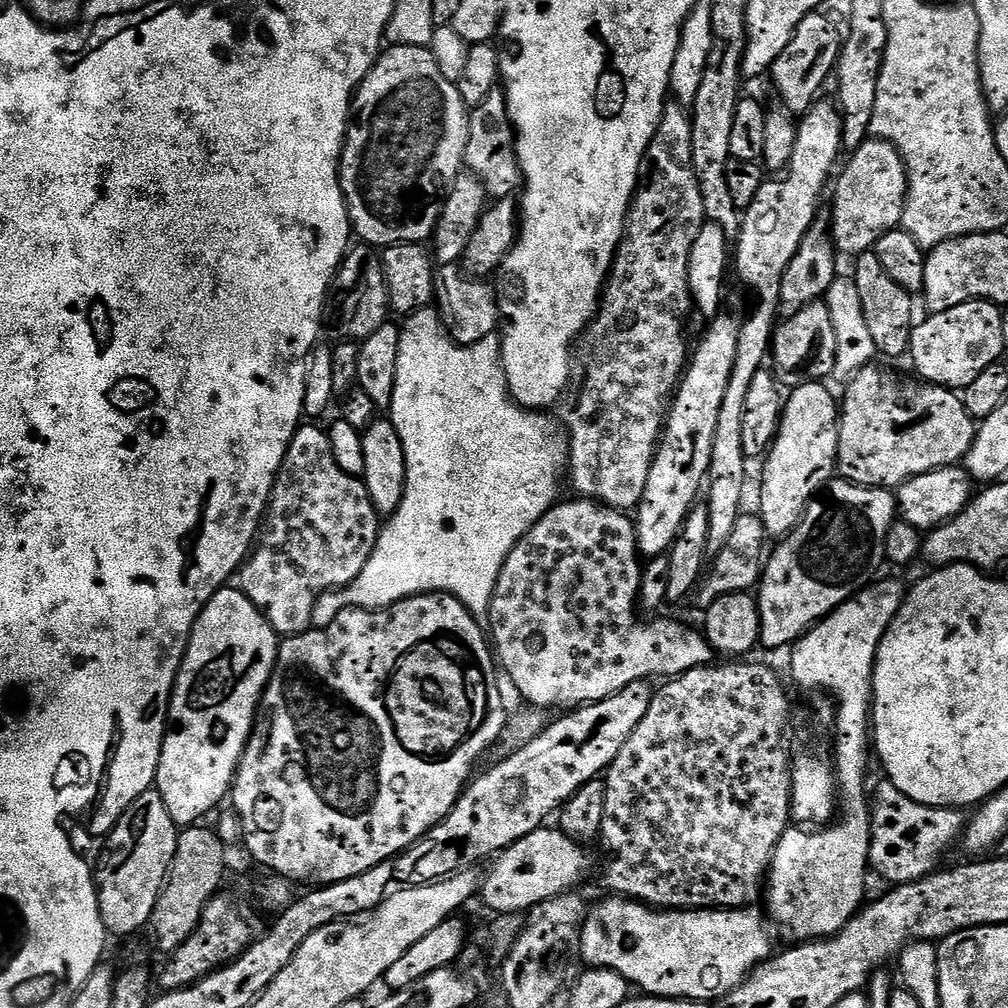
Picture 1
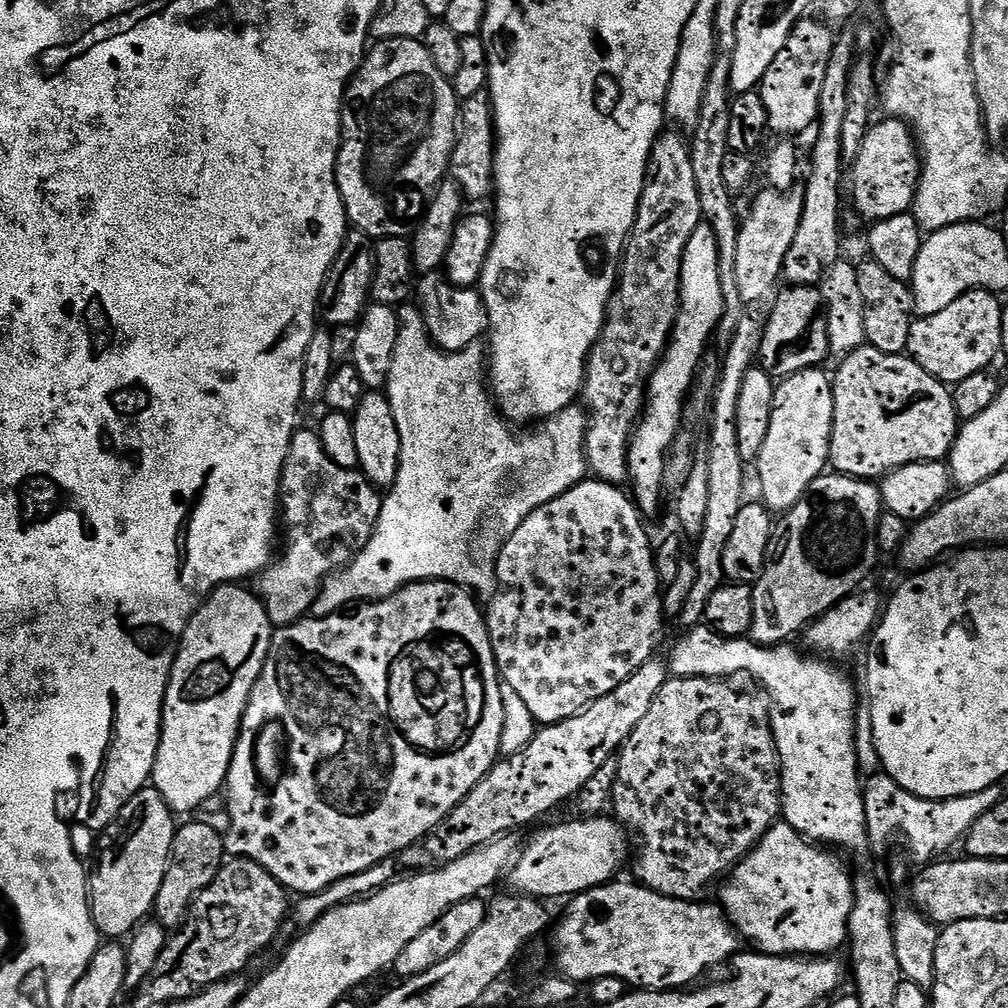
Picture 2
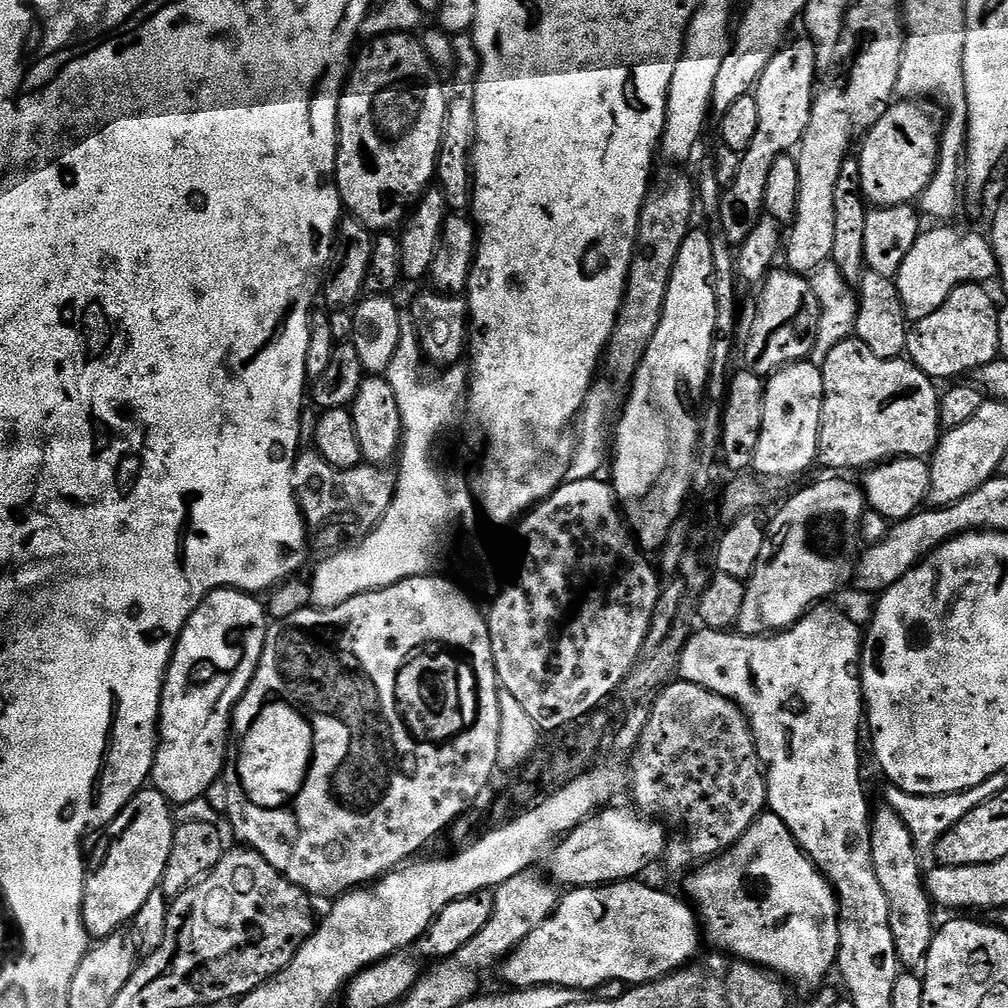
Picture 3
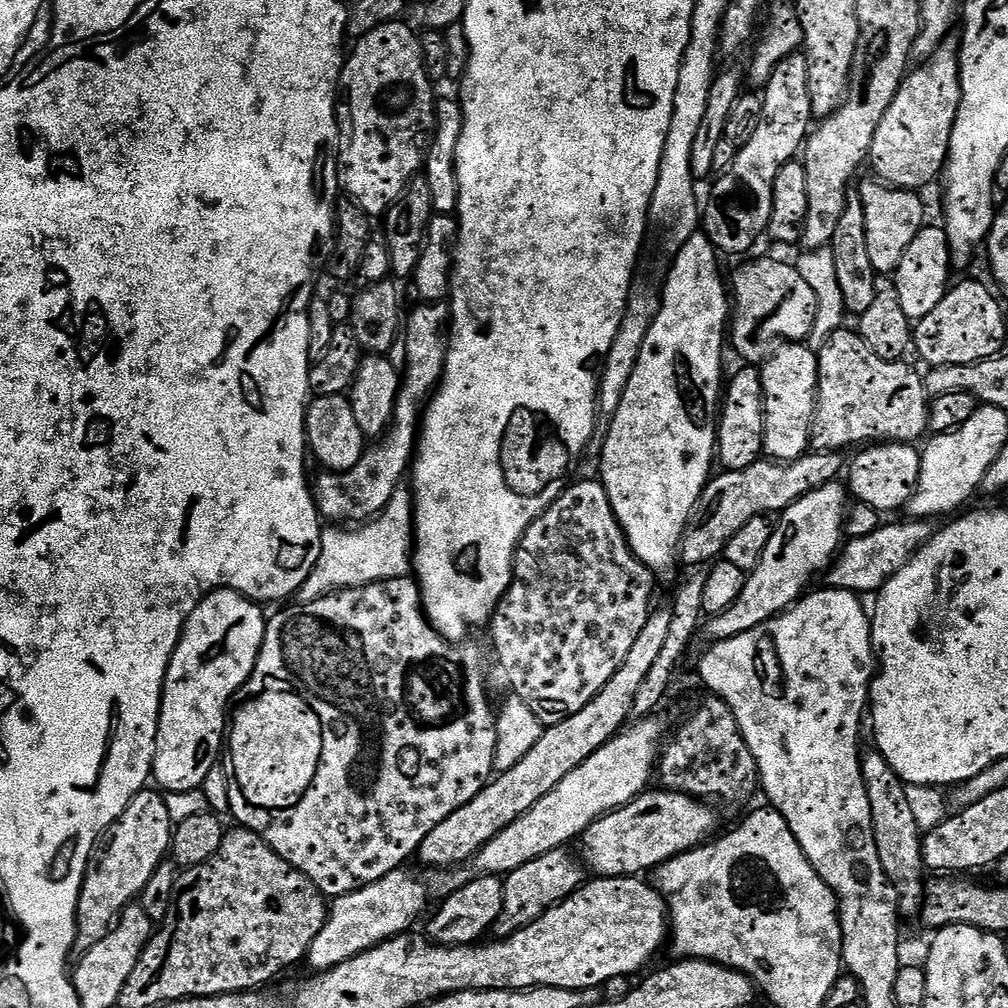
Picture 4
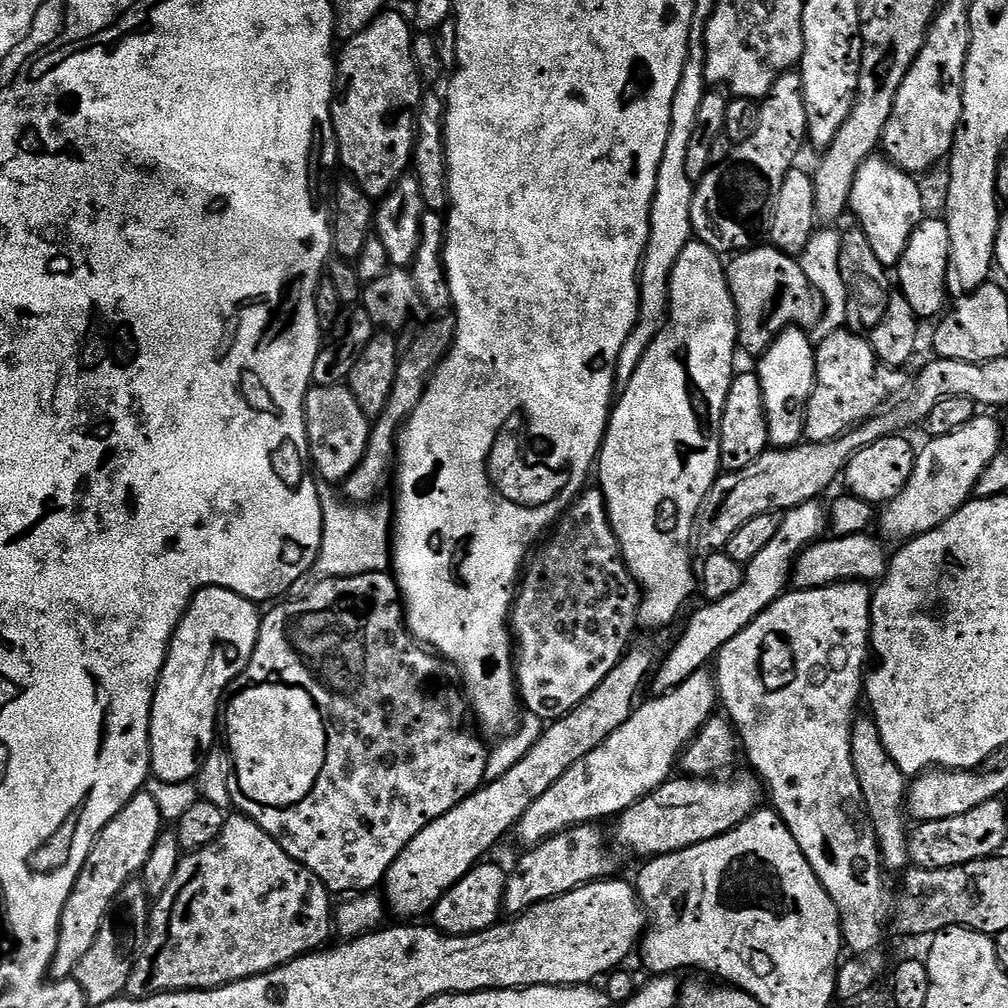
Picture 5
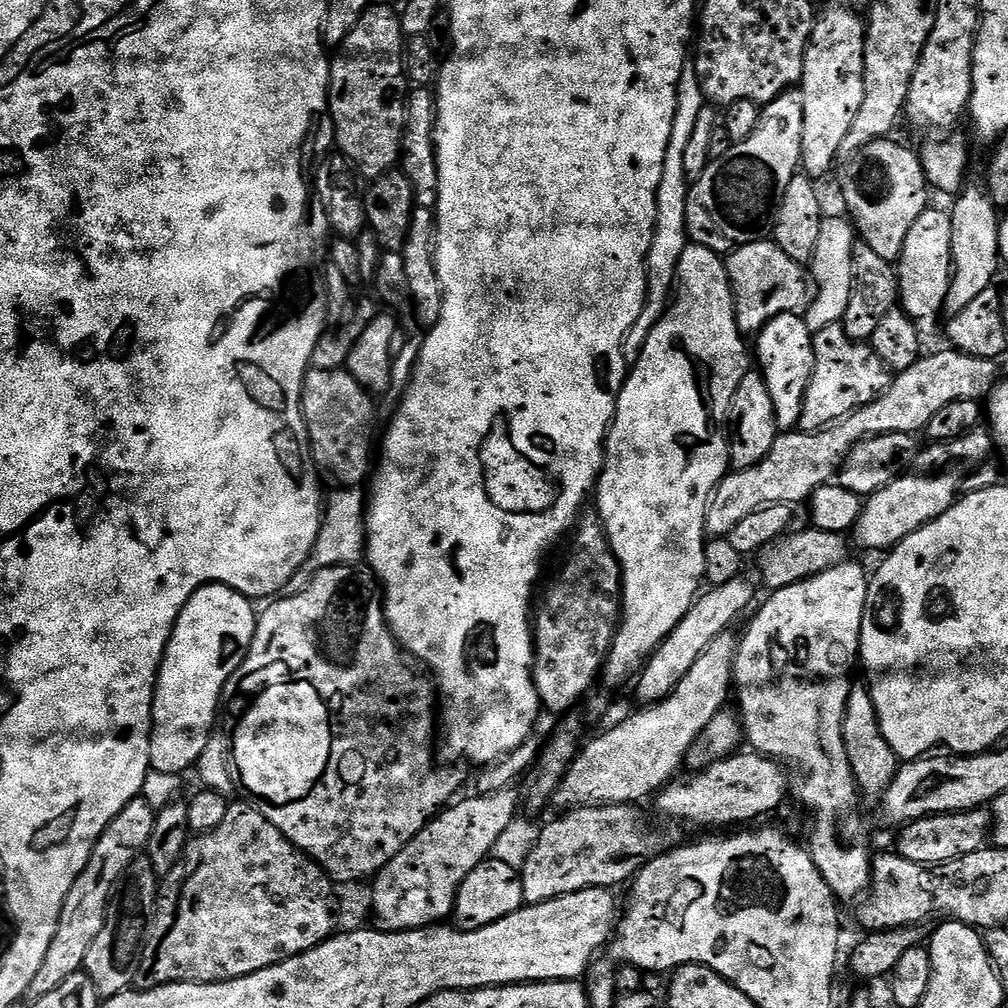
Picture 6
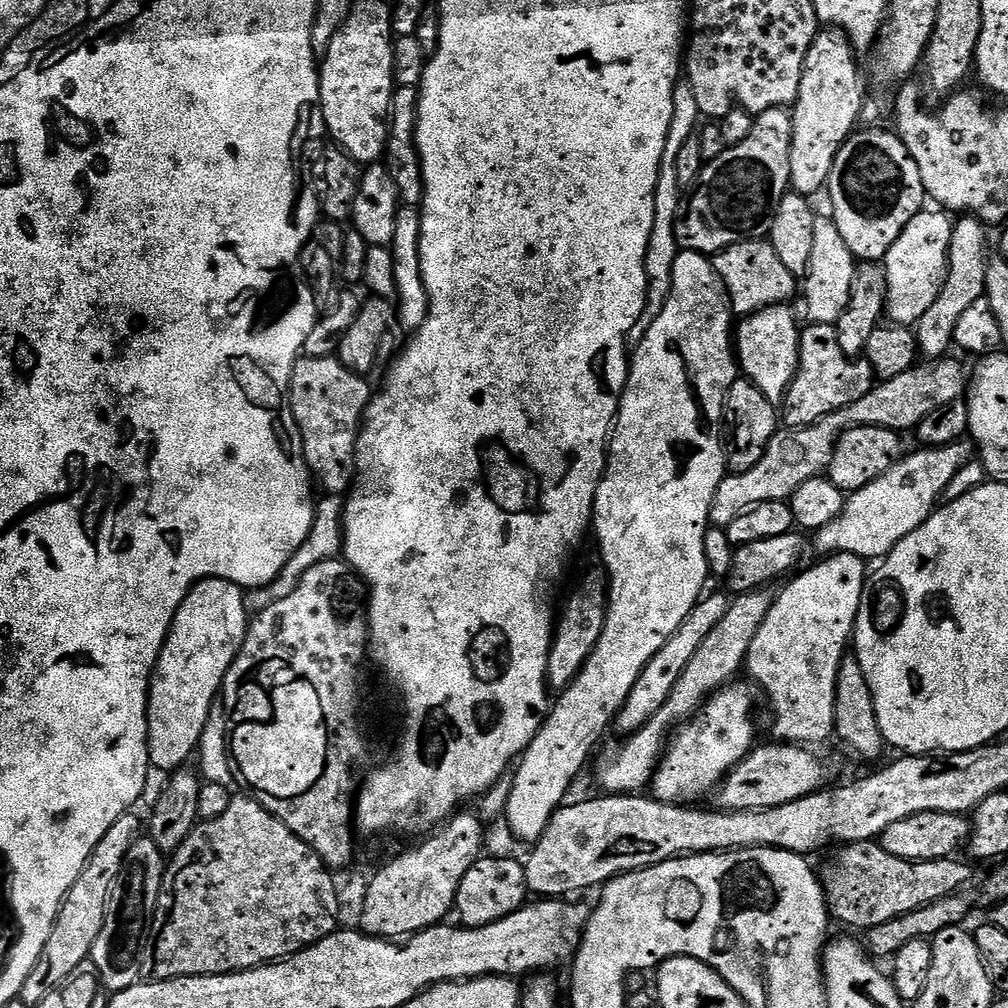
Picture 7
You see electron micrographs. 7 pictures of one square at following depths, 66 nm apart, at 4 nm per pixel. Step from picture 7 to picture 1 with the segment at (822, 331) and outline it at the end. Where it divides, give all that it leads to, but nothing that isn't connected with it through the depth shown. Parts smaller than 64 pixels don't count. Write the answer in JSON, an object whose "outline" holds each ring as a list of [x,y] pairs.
{"outline":[[[869,366],[857,372],[843,389],[844,400],[842,396],[838,404],[840,433],[836,466],[839,475],[863,488],[896,490],[918,474],[959,465],[968,455],[978,427],[959,395],[953,389],[927,382],[900,384],[898,377],[876,367]]]}

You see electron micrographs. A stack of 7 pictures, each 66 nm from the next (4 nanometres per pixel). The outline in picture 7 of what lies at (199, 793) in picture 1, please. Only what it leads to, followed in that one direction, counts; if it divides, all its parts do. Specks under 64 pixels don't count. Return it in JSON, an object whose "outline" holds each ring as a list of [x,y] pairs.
{"outline":[[[211,579],[199,580],[192,585],[172,620],[172,629],[164,640],[148,689],[148,758],[152,766],[171,774],[183,769],[187,765],[184,763],[191,756],[193,759],[200,746],[211,703],[221,695],[226,674],[244,645],[249,623],[250,613],[245,593],[236,584],[229,580]]]}

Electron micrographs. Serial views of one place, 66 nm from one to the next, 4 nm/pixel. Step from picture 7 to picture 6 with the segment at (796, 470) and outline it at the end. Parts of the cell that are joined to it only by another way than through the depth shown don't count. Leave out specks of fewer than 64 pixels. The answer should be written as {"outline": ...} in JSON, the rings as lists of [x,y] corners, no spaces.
{"outline":[[[947,350],[948,352],[936,352],[933,356],[921,355],[910,370],[902,370],[891,377],[889,386],[878,398],[874,398],[866,406],[851,412],[837,420],[829,428],[820,432],[801,432],[799,430],[784,430],[777,435],[774,446],[770,446],[770,454],[762,458],[749,468],[738,468],[728,473],[720,481],[719,487],[713,493],[712,500],[708,504],[705,533],[712,538],[726,538],[742,522],[742,518],[754,514],[754,510],[765,508],[767,504],[791,504],[802,505],[808,502],[814,492],[824,484],[833,483],[834,477],[844,467],[844,459],[848,457],[850,449],[859,440],[868,440],[872,436],[885,436],[886,434],[920,434],[927,429],[930,418],[947,406],[950,402],[962,402],[963,400],[983,401],[988,393],[996,387],[1000,368],[996,360],[983,360],[977,356],[971,356],[965,352]]]}

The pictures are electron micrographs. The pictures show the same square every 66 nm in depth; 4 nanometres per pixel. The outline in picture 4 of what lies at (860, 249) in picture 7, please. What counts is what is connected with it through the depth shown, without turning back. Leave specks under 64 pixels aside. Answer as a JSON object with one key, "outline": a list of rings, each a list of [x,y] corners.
{"outline":[[[883,182],[876,184],[860,184],[859,192],[865,210],[866,243],[870,254],[870,262],[877,274],[895,273],[902,262],[902,254],[906,254],[906,246],[914,242],[914,238],[925,227],[924,204],[917,193],[903,188],[894,188]]]}

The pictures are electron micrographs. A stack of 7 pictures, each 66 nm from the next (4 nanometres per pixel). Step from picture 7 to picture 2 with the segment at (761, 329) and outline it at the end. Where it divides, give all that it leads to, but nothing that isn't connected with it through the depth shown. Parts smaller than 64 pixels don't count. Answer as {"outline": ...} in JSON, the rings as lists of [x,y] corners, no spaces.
{"outline":[[[823,367],[807,368],[793,376],[785,376],[776,384],[774,394],[774,414],[770,418],[770,431],[762,450],[754,462],[754,468],[760,475],[760,492],[762,503],[769,512],[783,514],[790,511],[800,500],[808,496],[808,488],[819,476],[825,475],[829,467],[830,434],[834,426],[834,394],[832,393],[832,376],[824,373]]]}

